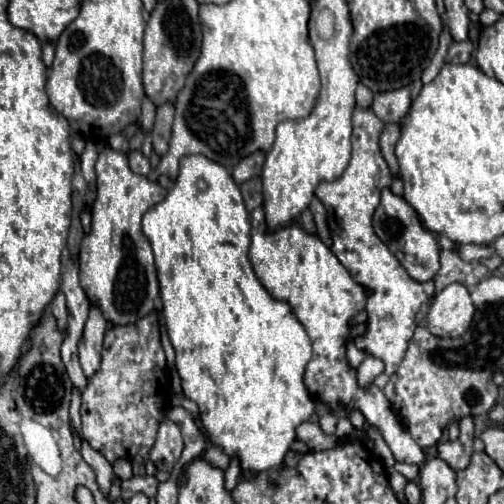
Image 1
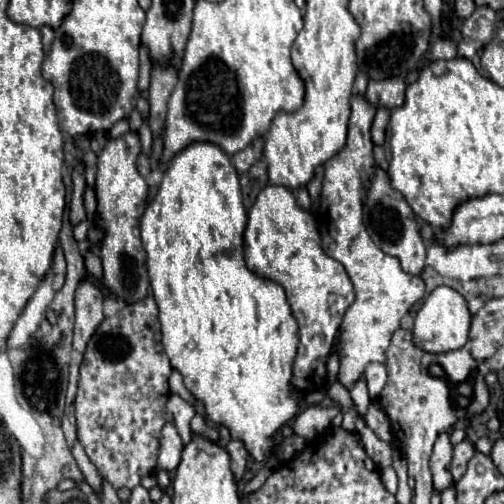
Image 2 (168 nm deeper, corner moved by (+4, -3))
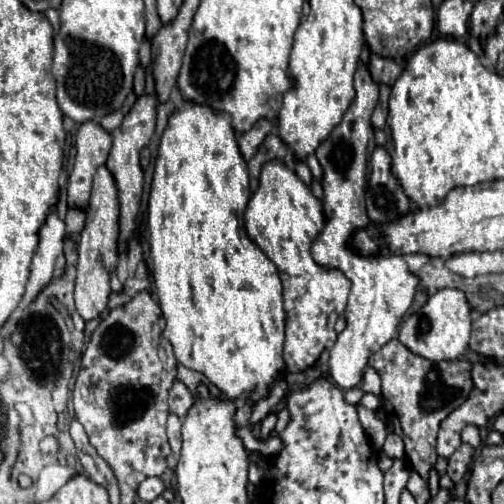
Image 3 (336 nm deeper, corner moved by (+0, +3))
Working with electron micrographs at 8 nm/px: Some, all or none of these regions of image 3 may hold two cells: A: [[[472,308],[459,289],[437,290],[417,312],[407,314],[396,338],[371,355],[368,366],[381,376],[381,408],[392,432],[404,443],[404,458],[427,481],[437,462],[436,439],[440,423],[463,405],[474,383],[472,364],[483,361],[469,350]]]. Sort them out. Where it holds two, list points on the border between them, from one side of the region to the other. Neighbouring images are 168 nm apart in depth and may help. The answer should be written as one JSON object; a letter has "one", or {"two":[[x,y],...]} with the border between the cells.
{"A":{"two":[[397,336],[406,347],[418,355],[431,360],[463,356],[471,364]]}}

